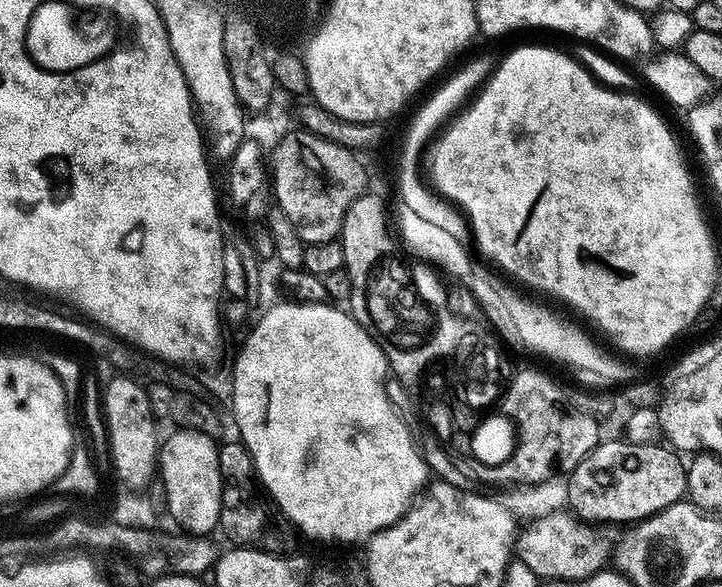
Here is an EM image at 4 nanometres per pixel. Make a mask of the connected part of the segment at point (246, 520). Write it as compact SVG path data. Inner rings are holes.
M243 443L219 445L218 466L222 474L222 506L220 507L219 531L225 532L232 539L231 543L236 546L259 546L261 549L279 553L288 544L288 532L290 525L288 519L278 514L271 499L266 498L266 493L258 483L256 468L252 465L252 456Z

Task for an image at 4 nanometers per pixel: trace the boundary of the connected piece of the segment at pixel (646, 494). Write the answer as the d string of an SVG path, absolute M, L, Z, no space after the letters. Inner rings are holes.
M605 439L597 444L594 451L567 477L567 507L585 522L624 526L629 522L642 521L685 499L688 490L686 464L683 459L679 460L681 457L671 447L663 443L629 444L627 439L619 439Z

